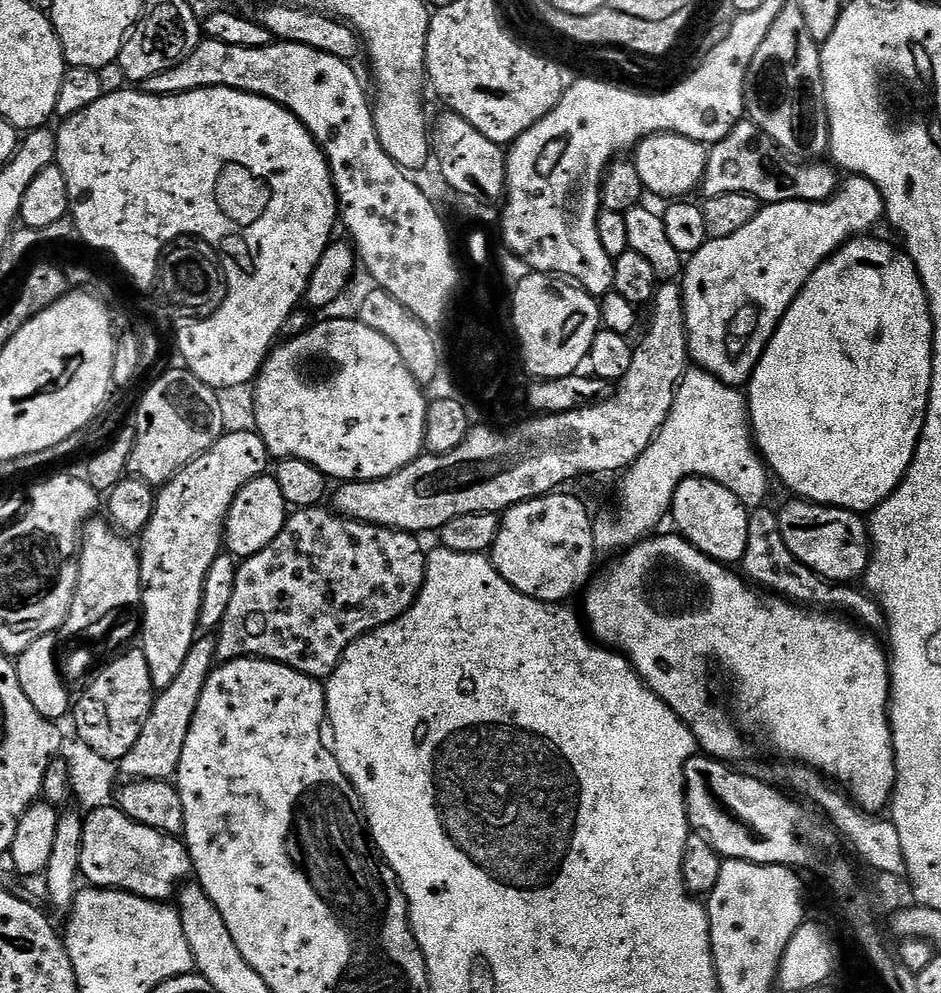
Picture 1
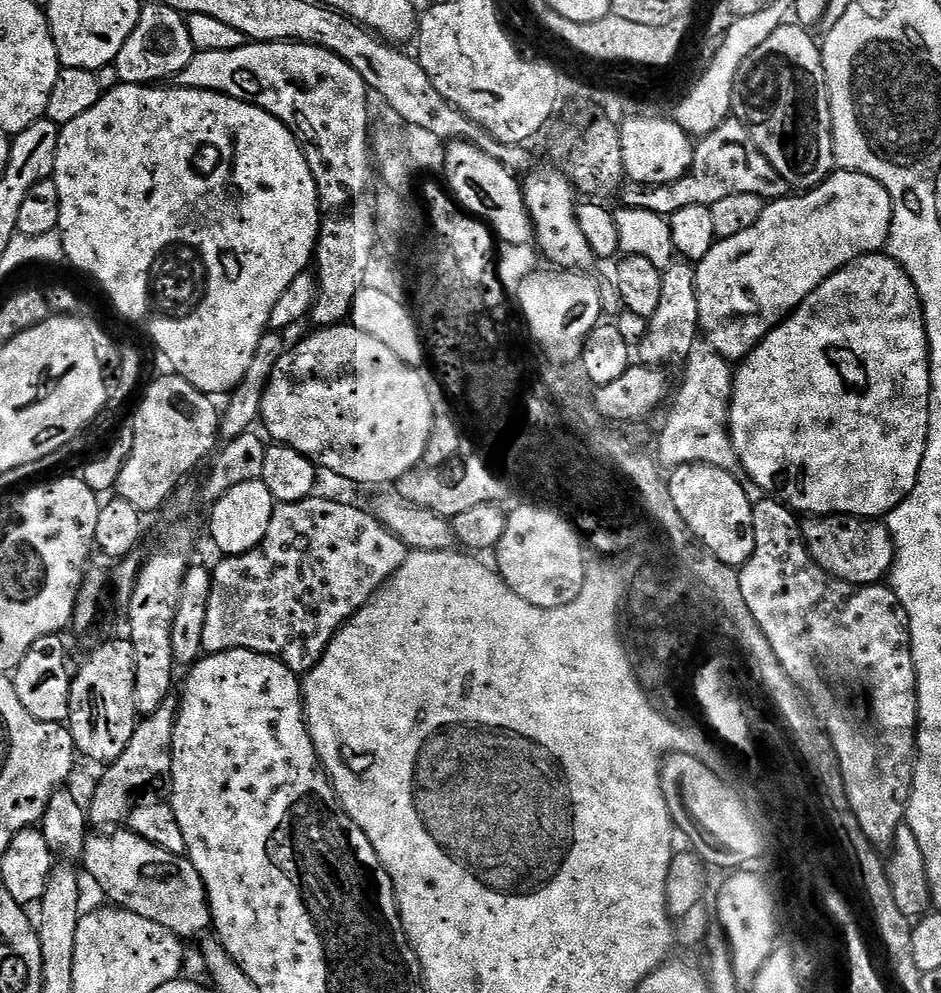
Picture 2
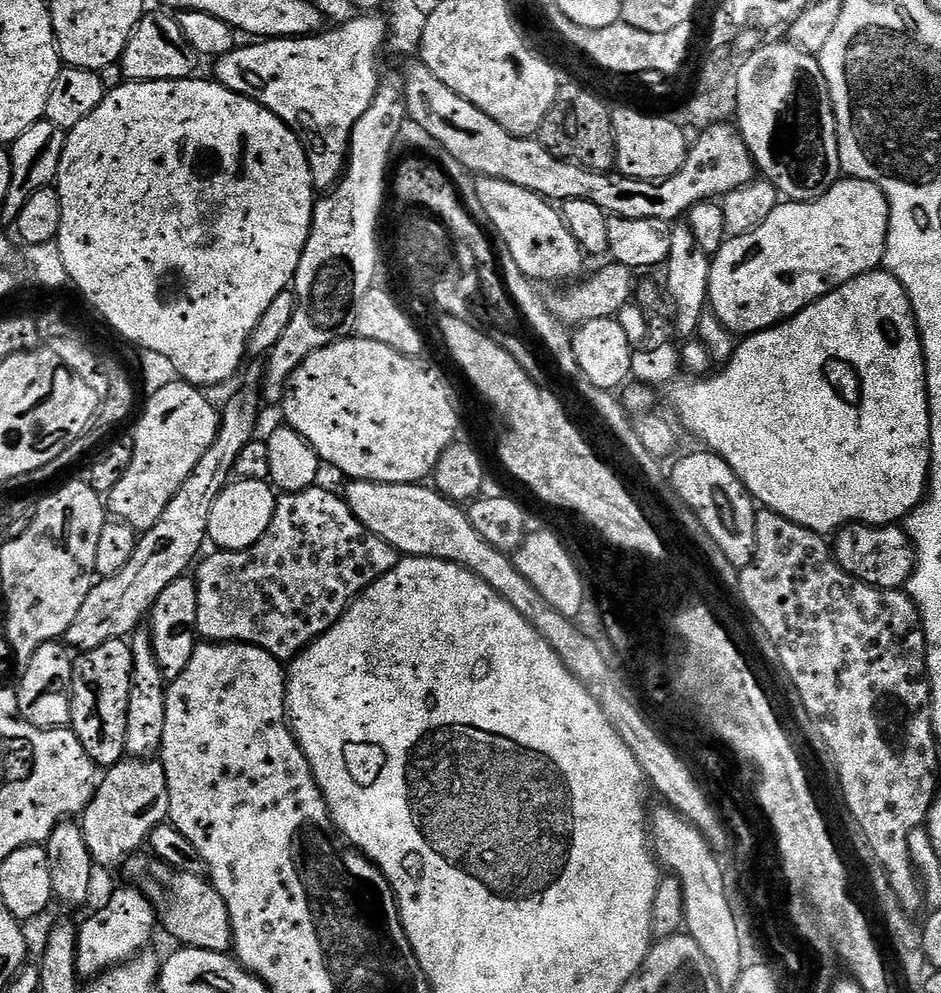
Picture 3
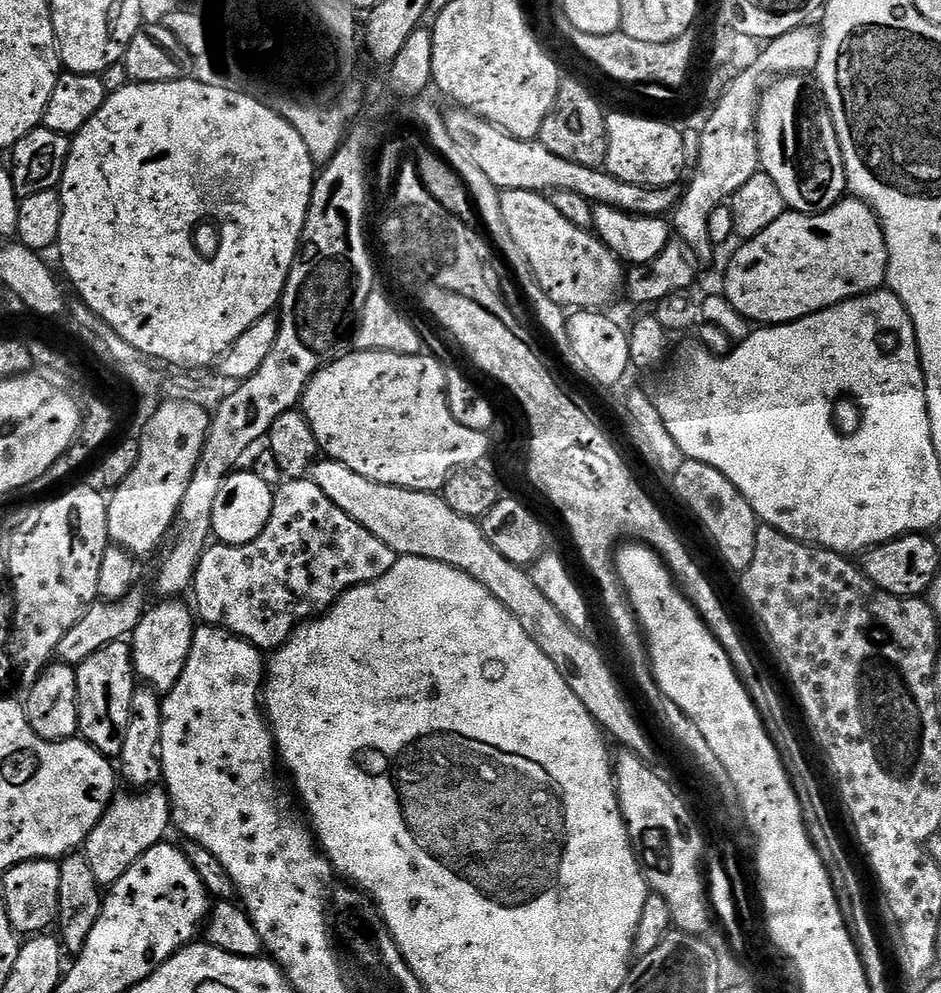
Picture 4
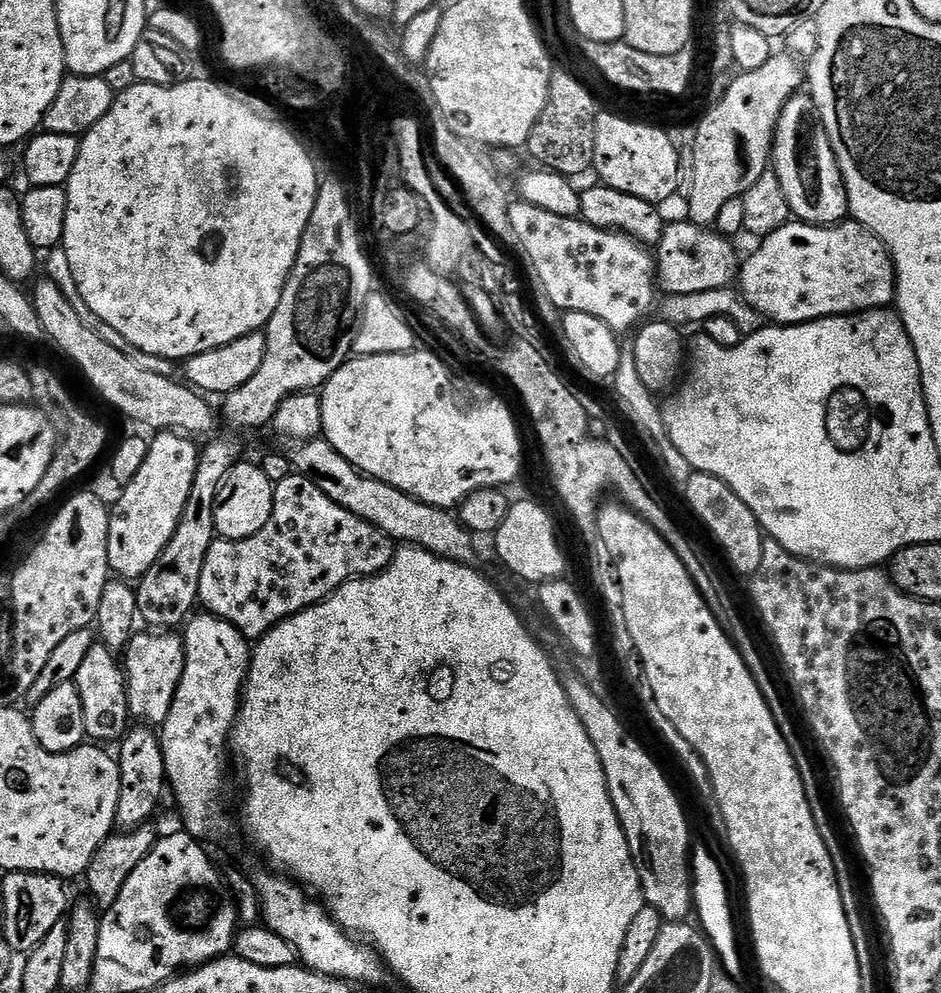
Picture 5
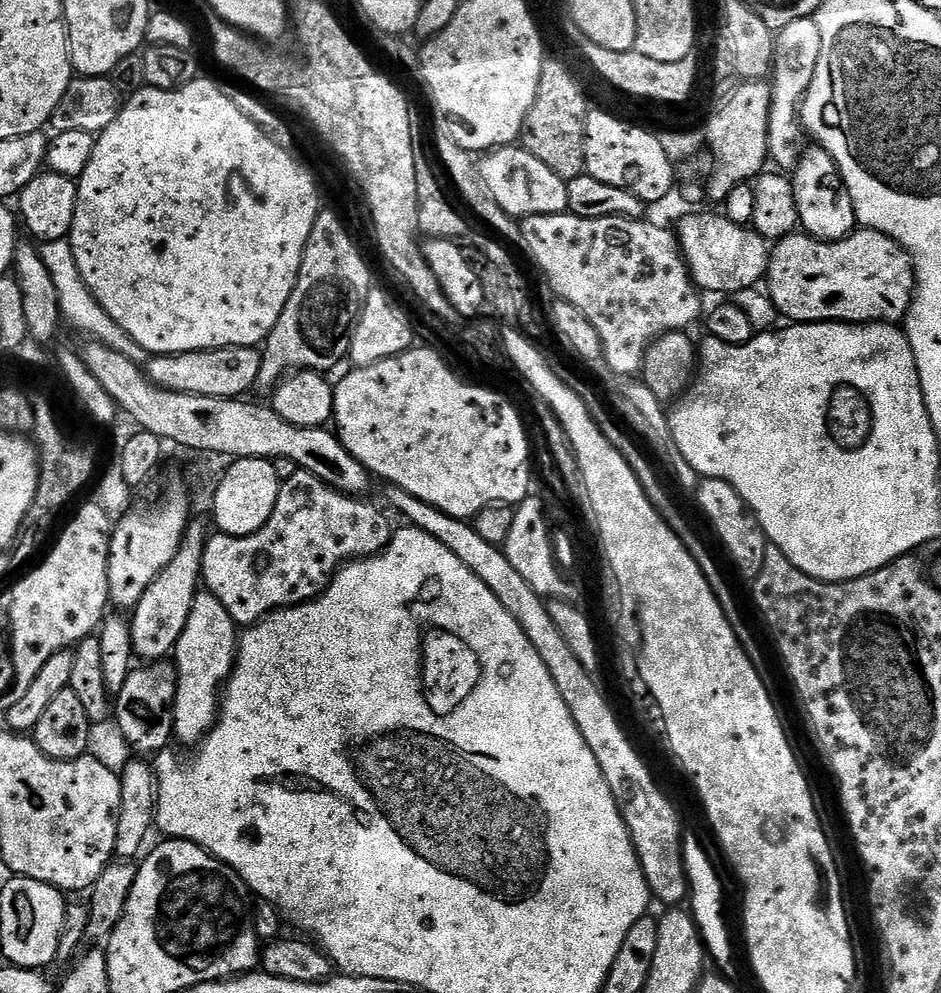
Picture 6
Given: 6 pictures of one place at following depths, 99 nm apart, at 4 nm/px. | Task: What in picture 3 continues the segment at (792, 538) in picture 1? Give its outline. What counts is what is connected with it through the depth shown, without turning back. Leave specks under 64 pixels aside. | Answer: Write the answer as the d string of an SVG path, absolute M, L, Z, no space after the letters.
M848 524L835 533L834 555L836 561L842 566L842 570L846 570L846 574L850 574L875 588L903 589L911 578L912 572L916 569L916 547L909 540L907 531L896 524L885 524L883 526Z

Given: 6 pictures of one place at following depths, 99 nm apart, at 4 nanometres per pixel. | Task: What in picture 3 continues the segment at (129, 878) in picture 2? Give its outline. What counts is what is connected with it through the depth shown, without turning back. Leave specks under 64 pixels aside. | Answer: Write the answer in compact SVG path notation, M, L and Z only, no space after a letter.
M148 854L128 857L122 865L122 871L151 902L162 928L177 940L177 945L223 953L232 948L230 910L226 910L222 894L218 894L215 886L204 876L180 872L168 864L154 862L153 857Z

